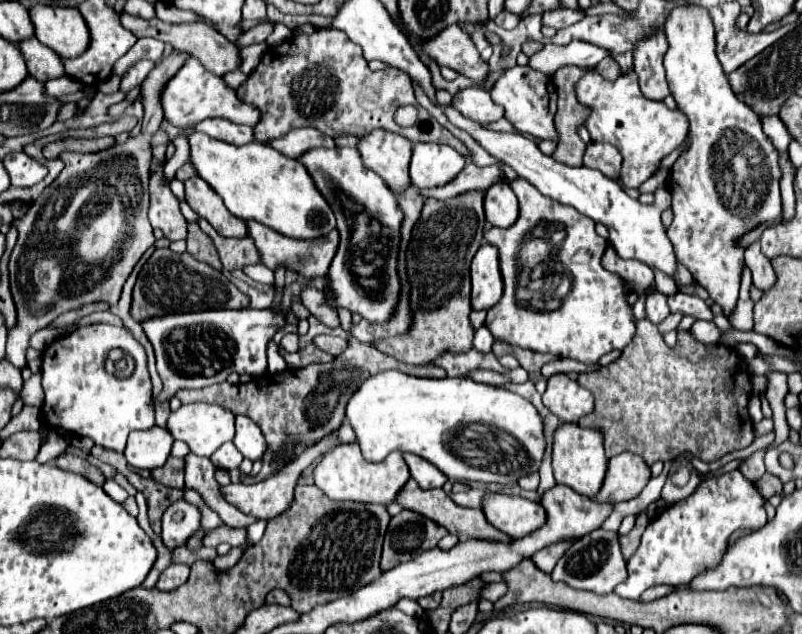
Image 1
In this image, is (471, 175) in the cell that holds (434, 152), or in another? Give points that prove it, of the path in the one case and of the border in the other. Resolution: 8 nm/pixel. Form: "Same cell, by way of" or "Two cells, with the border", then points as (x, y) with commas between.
Two cells, with the border (419, 190), (438, 188), (446, 185), (446, 183), (450, 183), (450, 181), (454, 180), (454, 177), (458, 176), (458, 173), (462, 172), (467, 162)

